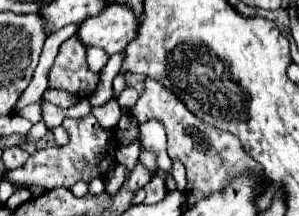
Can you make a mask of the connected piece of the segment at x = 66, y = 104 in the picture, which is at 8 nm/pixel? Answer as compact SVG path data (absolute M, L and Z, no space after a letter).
M59 89L46 90L43 98L62 109L67 109L78 101L74 95Z

